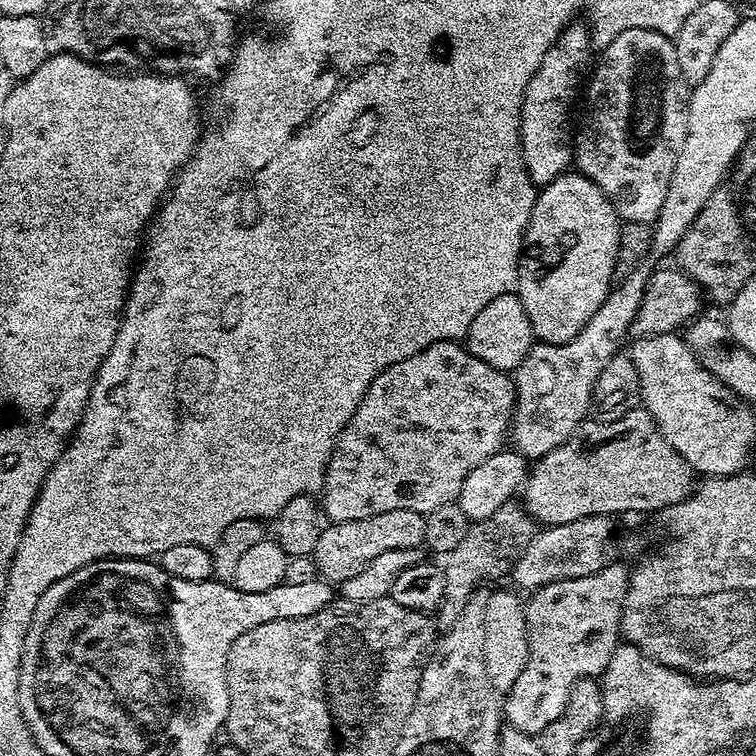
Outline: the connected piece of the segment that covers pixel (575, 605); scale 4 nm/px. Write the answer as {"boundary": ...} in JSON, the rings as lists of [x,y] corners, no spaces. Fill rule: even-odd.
{"boundary":[[[613,562],[589,576],[577,580],[559,580],[531,593],[524,609],[528,631],[526,670],[522,670],[518,682],[514,682],[514,686],[502,700],[502,716],[511,727],[525,732],[528,736],[539,737],[540,732],[546,730],[550,722],[554,722],[554,718],[564,713],[566,702],[576,683],[580,680],[603,677],[614,650],[622,640],[620,614],[628,593],[629,575],[627,567],[624,569],[619,562]]]}

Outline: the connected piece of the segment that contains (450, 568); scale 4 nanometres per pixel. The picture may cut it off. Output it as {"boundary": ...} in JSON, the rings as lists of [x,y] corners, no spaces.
{"boundary":[[[516,502],[503,504],[490,518],[473,523],[466,538],[462,538],[462,543],[454,546],[454,550],[450,550],[443,557],[444,589],[442,598],[434,609],[434,623],[437,629],[447,630],[454,626],[466,602],[470,602],[473,594],[485,587],[484,580],[507,577],[511,573],[512,565],[530,546],[537,531],[536,521]]]}

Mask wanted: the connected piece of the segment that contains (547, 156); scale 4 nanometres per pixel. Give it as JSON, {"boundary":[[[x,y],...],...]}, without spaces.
{"boundary":[[[573,22],[560,33],[554,46],[546,50],[542,66],[538,66],[534,78],[530,78],[526,86],[520,111],[520,149],[526,170],[537,186],[554,182],[554,178],[573,167],[574,132],[571,127],[568,129],[567,120],[572,112],[572,103],[576,100],[576,87],[580,79],[582,84],[593,60],[591,32],[585,23]]]}

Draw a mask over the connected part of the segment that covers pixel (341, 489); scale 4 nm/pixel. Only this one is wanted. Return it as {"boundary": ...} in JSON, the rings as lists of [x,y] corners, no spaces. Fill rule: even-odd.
{"boundary":[[[454,340],[434,342],[430,346],[426,346],[426,350],[414,354],[402,362],[394,362],[386,370],[378,373],[374,382],[370,382],[358,410],[354,410],[350,422],[346,422],[346,426],[334,446],[324,479],[323,515],[333,524],[341,524],[362,518],[374,518],[374,514],[386,514],[390,510],[414,510],[427,514],[438,510],[438,506],[457,503],[462,494],[462,482],[466,482],[470,470],[482,466],[482,462],[486,462],[486,458],[490,458],[495,452],[501,451],[505,447],[515,405],[516,386],[513,377],[509,373],[498,371],[494,366],[486,366],[486,362],[482,362],[477,356],[470,355],[463,343]]]}

